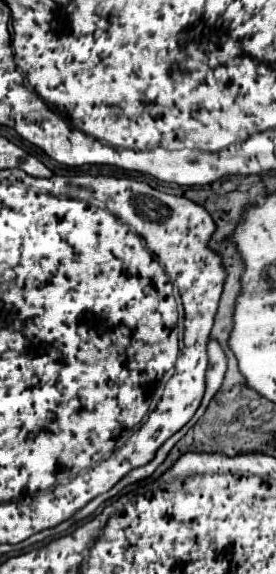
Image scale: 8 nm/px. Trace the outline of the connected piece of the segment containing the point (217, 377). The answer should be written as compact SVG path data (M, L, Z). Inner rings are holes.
M210 341L210 343L208 343L206 393L204 393L204 397L202 397L202 403L200 403L200 407L198 407L196 415L194 415L194 417L188 421L188 425L186 425L186 427L182 427L182 429L190 429L190 427L198 421L198 417L204 413L206 405L210 403L210 399L214 397L214 393L216 393L216 391L218 391L218 387L222 385L222 377L224 377L224 373L226 373L226 355L224 355L224 351L220 349L220 345L218 345L216 341Z

